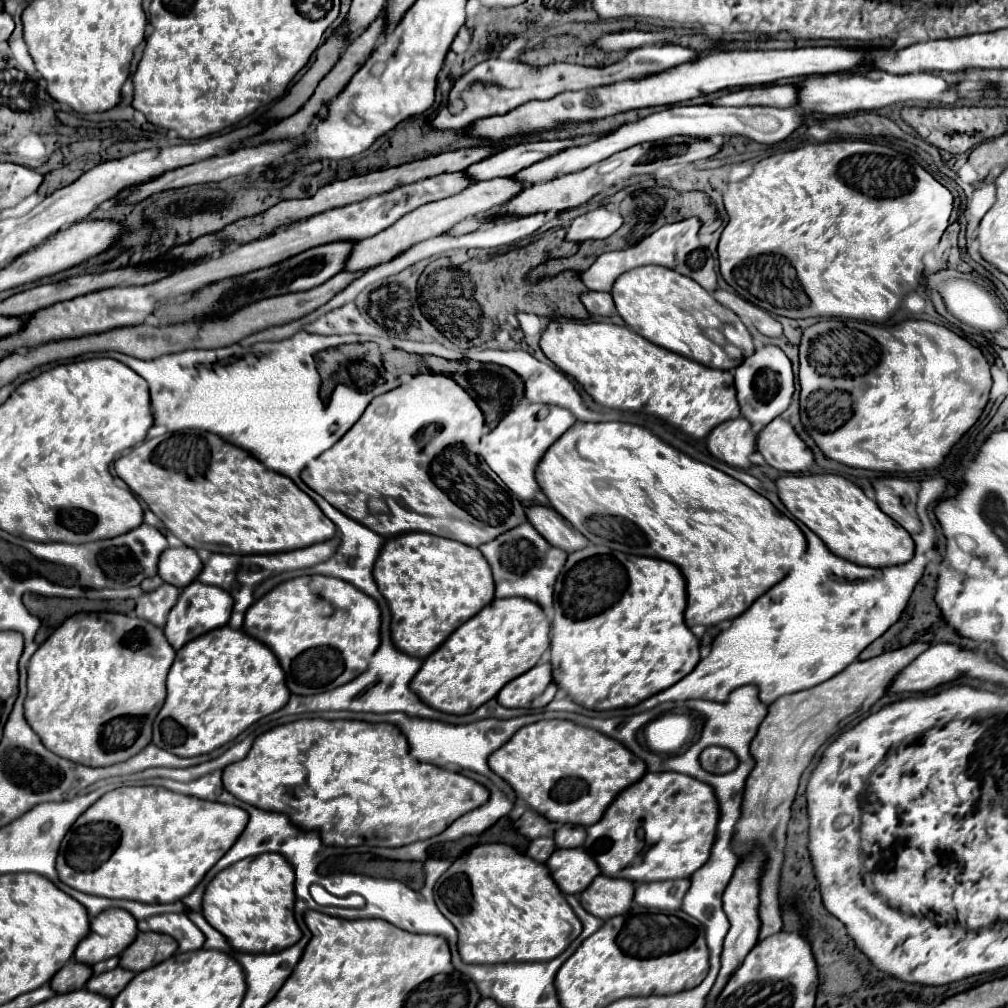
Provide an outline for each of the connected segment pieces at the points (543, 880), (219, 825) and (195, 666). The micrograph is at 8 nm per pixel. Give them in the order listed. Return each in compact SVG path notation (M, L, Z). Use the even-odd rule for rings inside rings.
M487 843L463 853L435 883L433 899L437 909L453 923L459 933L457 951L465 963L509 963L509 961L551 961L561 955L581 933L583 925L567 905L563 893L549 877L543 863L519 853L505 843Z
M119 787L119 789L113 789L113 791L105 793L85 813L81 813L81 817L77 817L77 821L71 825L69 833L61 841L61 851L63 853L57 855L55 869L59 873L59 879L65 885L69 885L77 891L89 893L89 895L99 895L99 897L107 897L107 899L129 899L129 901L141 901L141 903L173 903L177 899L183 899L185 895L189 895L193 891L193 887L203 879L203 875L229 851L233 841L237 841L237 837L241 835L241 829L245 829L247 819L249 819L247 813L243 809L235 807L235 805L203 801L203 799L197 799L197 797L167 791L163 787Z
M231 627L213 629L177 651L177 657L169 669L167 677L167 699L157 715L155 745L177 755L195 757L209 753L229 741L233 741L241 731L245 731L255 721L279 711L289 701L289 689L285 685L285 675L273 651L261 641L249 637L245 631L235 631Z

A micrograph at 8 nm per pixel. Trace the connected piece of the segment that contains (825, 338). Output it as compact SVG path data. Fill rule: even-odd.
M825 319L803 331L799 345L799 413L805 431L833 461L871 471L935 469L979 419L991 391L989 363L969 341L943 325L907 319L893 327Z

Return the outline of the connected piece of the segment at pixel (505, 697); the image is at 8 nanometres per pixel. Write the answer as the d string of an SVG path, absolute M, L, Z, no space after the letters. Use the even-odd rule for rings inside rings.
M535 665L527 673L519 675L511 683L507 683L497 701L503 707L523 707L523 709L539 709L553 701L557 693L557 685L551 677L551 665Z

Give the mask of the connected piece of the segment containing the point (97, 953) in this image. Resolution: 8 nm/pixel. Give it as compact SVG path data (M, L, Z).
M107 909L91 919L89 935L77 945L73 959L95 965L103 959L121 955L137 935L137 921L125 909Z

